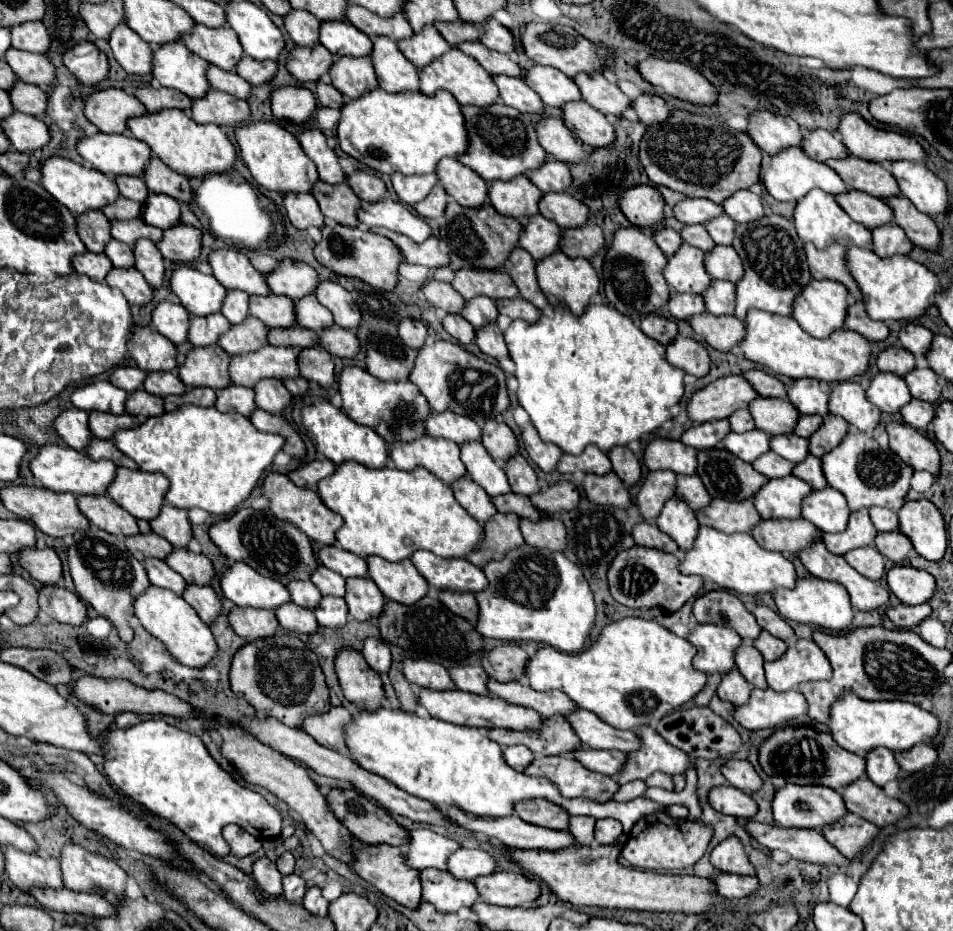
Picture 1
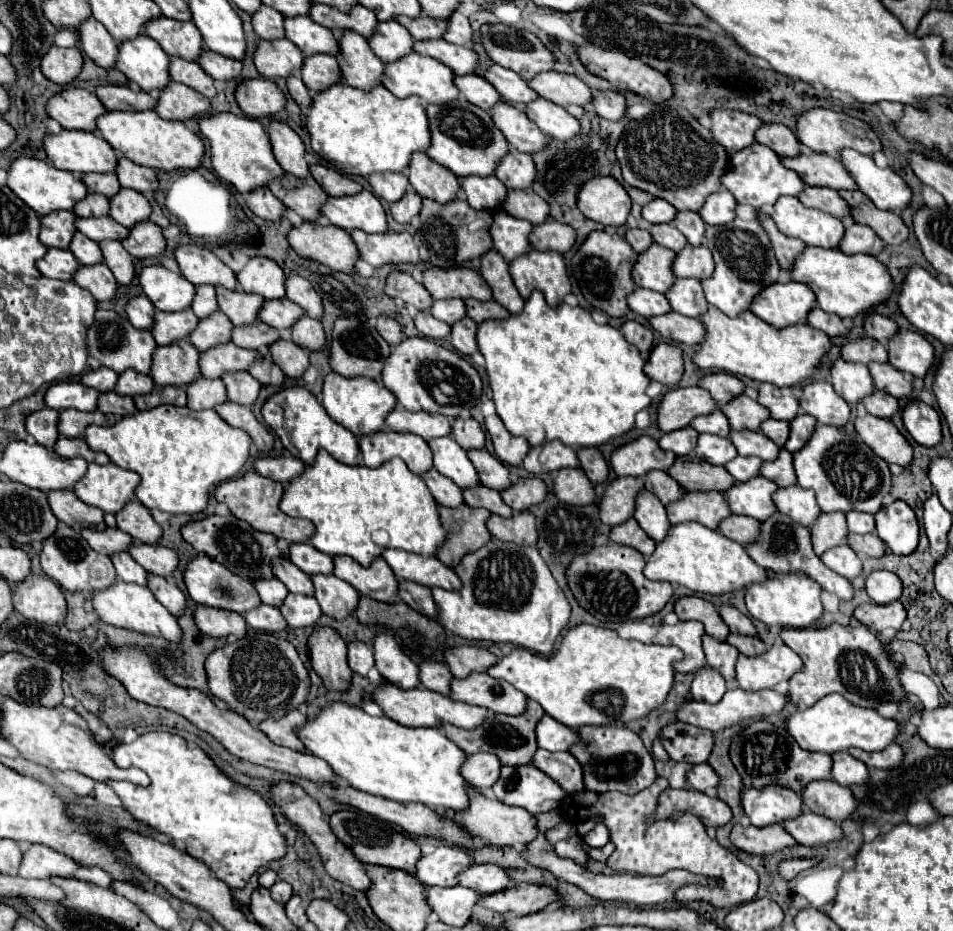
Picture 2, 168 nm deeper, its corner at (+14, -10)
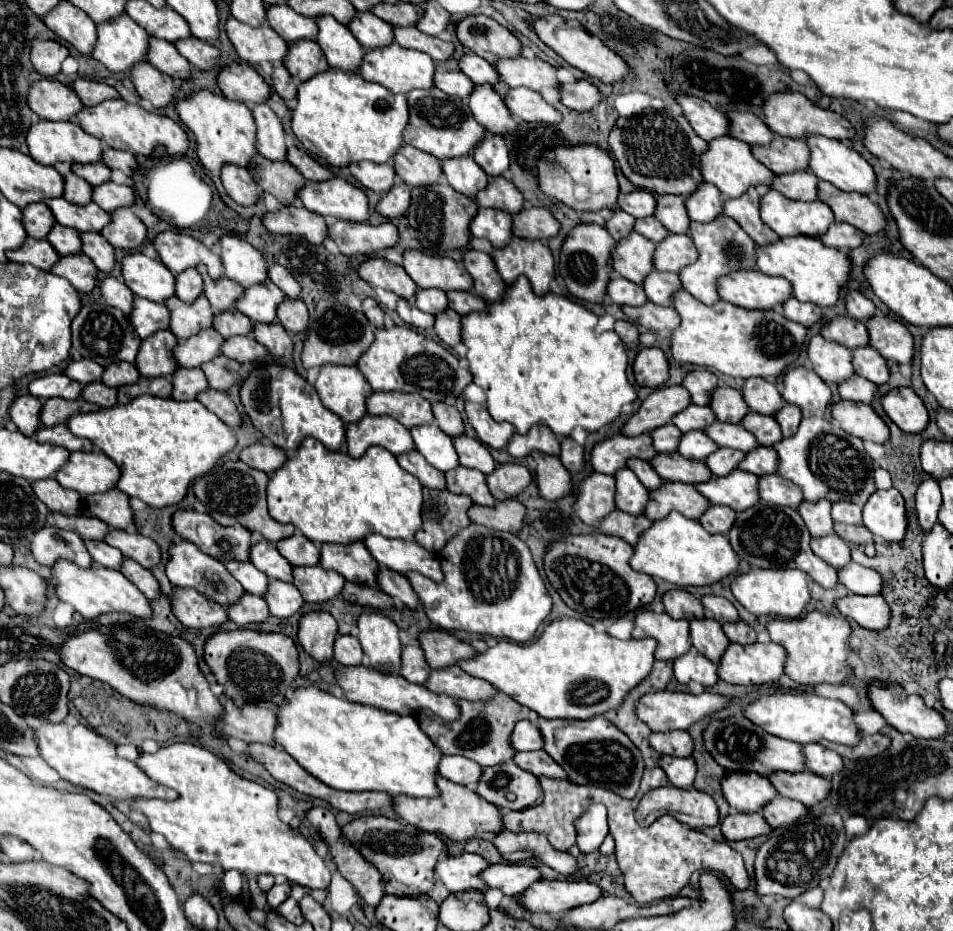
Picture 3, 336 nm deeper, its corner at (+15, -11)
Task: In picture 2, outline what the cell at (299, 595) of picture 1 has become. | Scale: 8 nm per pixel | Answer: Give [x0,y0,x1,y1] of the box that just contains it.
[254,578,288,608]

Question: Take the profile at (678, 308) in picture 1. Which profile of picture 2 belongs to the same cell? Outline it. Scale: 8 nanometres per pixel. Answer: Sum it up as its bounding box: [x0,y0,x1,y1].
[630,288,672,318]

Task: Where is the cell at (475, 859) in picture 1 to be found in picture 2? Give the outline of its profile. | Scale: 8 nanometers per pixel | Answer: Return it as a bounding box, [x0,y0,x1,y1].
[458,864,510,892]

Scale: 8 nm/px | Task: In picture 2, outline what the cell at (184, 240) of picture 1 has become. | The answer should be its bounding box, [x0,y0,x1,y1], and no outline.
[122,222,166,258]

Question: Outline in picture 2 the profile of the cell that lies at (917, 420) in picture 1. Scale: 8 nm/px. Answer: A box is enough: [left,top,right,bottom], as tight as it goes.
[862,390,900,420]

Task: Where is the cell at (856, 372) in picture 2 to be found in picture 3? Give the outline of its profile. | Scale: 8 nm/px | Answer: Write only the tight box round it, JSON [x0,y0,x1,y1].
[809,335,855,385]

